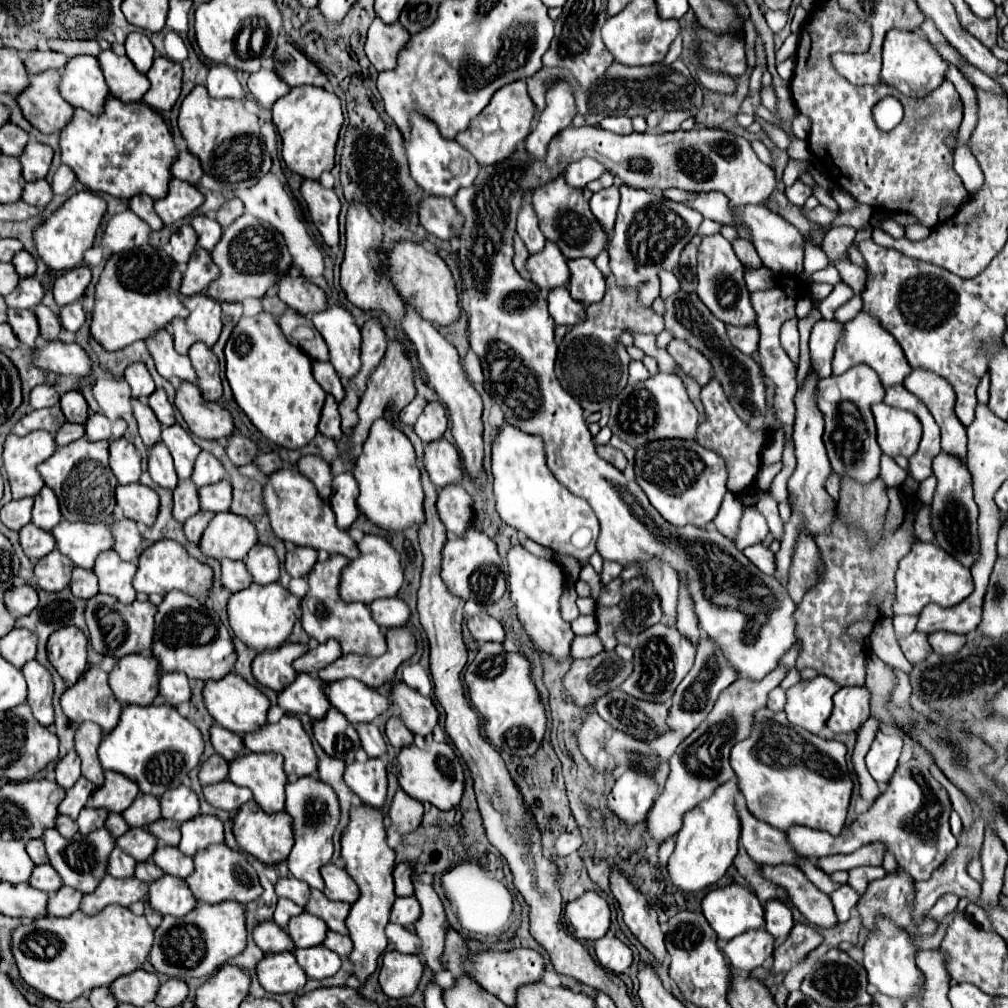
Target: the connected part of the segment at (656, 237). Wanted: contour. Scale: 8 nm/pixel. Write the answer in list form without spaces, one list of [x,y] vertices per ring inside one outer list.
[[[620,185],[620,193],[620,209],[614,225],[614,235],[608,247],[610,269],[618,285],[636,287],[640,293],[640,301],[644,305],[652,305],[652,301],[660,295],[658,271],[672,271],[678,265],[680,251],[696,235],[702,223],[702,215],[684,203],[670,201],[662,195],[654,195],[644,189]]]

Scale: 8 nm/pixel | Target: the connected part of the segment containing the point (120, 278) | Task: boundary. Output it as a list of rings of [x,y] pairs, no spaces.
[[[152,245],[116,253],[108,259],[96,285],[96,305],[92,313],[92,337],[106,351],[120,351],[138,339],[152,337],[172,319],[186,317],[180,301],[182,273],[172,257]]]

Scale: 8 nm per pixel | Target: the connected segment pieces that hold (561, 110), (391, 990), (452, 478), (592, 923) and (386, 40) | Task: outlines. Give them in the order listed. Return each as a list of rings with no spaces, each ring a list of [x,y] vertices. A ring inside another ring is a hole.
[[[562,79],[552,81],[546,93],[546,107],[540,113],[534,131],[526,137],[524,149],[534,157],[544,159],[550,139],[556,137],[562,129],[570,127],[576,113],[578,109],[576,109],[572,85]]]
[[[398,951],[384,953],[380,969],[380,987],[388,997],[412,995],[422,977],[424,965],[418,955],[404,955]]]
[[[438,439],[438,441],[432,441],[426,445],[424,465],[426,465],[426,471],[432,479],[432,483],[438,489],[442,489],[444,485],[460,483],[464,477],[460,455],[458,455],[456,447],[452,443],[448,443],[446,439]]]
[[[586,891],[582,897],[570,901],[564,909],[564,917],[576,939],[596,941],[604,937],[610,927],[610,907],[606,899],[594,891]]]
[[[376,17],[368,29],[368,39],[366,39],[364,51],[370,59],[370,63],[378,71],[388,71],[388,69],[396,67],[398,53],[406,47],[408,41],[410,41],[410,33],[400,23],[384,25]]]

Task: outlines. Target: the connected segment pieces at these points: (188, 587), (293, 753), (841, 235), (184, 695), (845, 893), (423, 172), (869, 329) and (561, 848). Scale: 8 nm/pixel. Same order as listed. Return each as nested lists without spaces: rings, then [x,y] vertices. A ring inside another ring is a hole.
[[[158,541],[154,545],[150,545],[148,549],[144,549],[144,553],[140,555],[138,561],[138,571],[134,575],[134,589],[138,593],[160,593],[166,595],[172,589],[178,589],[186,595],[198,597],[198,595],[208,595],[208,591],[212,589],[212,579],[214,579],[214,571],[210,565],[204,565],[200,561],[196,561],[194,557],[188,555],[186,547],[180,545],[178,541]]]
[[[284,715],[278,723],[264,725],[262,729],[244,735],[244,745],[248,751],[254,751],[254,753],[280,753],[284,757],[284,771],[288,775],[288,781],[296,781],[298,777],[312,775],[318,769],[318,759],[316,759],[312,741],[296,715]]]
[[[834,227],[826,233],[822,249],[824,249],[830,265],[834,265],[836,261],[848,259],[848,249],[854,243],[854,235],[856,235],[856,229],[852,229],[852,227]]]
[[[162,673],[160,675],[160,695],[170,705],[180,705],[184,701],[190,701],[192,697],[190,679],[184,677],[184,673]]]
[[[842,885],[838,891],[834,891],[830,895],[830,899],[832,899],[832,905],[834,905],[834,911],[836,911],[838,921],[848,921],[850,909],[858,903],[860,895],[850,885]]]
[[[412,113],[412,133],[410,139],[406,139],[406,155],[408,155],[412,179],[428,195],[436,195],[436,197],[454,199],[458,189],[472,185],[472,181],[480,171],[480,165],[466,149],[462,149],[456,141],[444,139],[432,121],[424,121],[424,117],[418,113]]]
[[[864,311],[858,313],[852,321],[848,321],[844,339],[838,343],[836,353],[834,353],[832,373],[842,375],[844,371],[848,371],[860,363],[872,367],[878,373],[884,389],[888,389],[888,385],[900,385],[904,381],[904,377],[912,371],[908,361],[904,361],[904,353],[902,353],[900,345],[896,345],[896,339],[882,325],[878,325],[878,321],[870,313],[864,313]]]
[[[578,831],[574,833],[562,833],[558,839],[556,839],[556,853],[558,857],[566,857],[574,851],[578,851],[582,845],[582,837]]]

